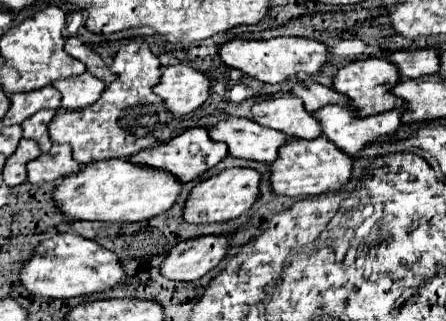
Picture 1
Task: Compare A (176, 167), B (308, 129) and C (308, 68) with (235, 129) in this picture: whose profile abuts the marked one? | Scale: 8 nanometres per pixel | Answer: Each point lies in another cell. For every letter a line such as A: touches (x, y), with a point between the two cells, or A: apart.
A: touches (218, 141)
B: touches (271, 128)
C: apart

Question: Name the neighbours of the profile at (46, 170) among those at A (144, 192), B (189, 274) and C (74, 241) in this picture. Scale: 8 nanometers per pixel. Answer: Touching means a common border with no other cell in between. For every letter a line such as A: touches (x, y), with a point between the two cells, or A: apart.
A: touches (67, 175)
B: apart
C: apart

